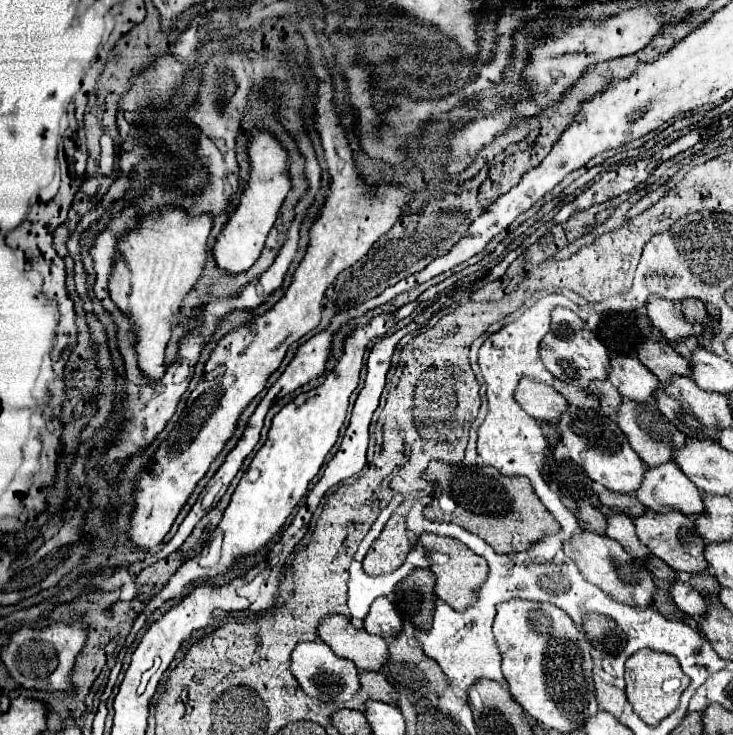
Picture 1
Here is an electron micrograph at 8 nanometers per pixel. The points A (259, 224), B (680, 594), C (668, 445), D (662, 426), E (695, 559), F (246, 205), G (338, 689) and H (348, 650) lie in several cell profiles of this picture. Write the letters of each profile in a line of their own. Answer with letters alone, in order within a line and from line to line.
A F
B
C D
E
G
H

